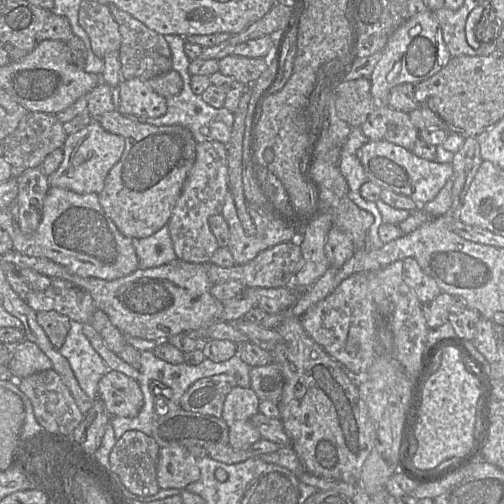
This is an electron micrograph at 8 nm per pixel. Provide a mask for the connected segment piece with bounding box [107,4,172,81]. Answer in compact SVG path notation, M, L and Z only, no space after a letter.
M108 4L107 6L119 26L121 35L119 54L121 74L124 79L140 78L149 81L151 78L172 69L170 47L163 35L149 29L142 22L116 5Z

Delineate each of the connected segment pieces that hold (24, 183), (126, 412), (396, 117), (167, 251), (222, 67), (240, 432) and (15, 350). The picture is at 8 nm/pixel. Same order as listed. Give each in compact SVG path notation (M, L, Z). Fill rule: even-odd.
M41 167L28 168L16 177L15 221L24 234L34 233L41 222L44 199L50 187L47 177Z
M109 370L99 380L98 397L112 416L133 418L143 406L138 381L115 370Z
M387 104L377 106L359 128L370 141L388 141L409 151L419 138L419 130L412 123L409 113L395 110Z
M167 224L149 237L132 239L132 244L140 269L157 267L177 259Z
M234 54L218 61L219 71L244 85L251 85L268 67L267 58L248 58Z
M236 386L227 395L222 419L229 427L229 444L234 449L248 449L261 438L252 423L252 417L259 412L260 401L251 387Z
M24 339L12 346L12 358L8 368L13 378L22 379L34 373L53 369L53 365L35 343Z

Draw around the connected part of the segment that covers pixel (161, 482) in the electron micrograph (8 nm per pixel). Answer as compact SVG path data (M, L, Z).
M183 446L161 447L157 464L157 482L161 489L184 490L200 478L197 458Z

